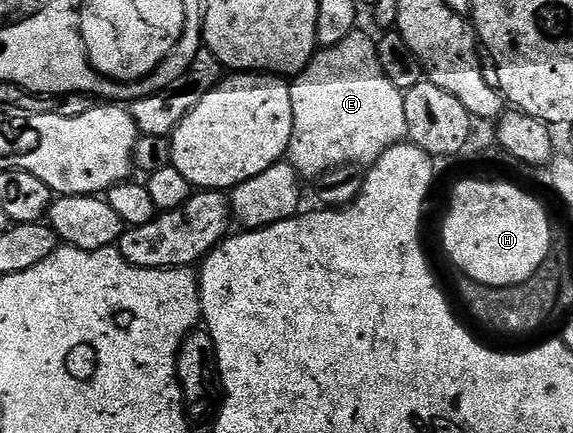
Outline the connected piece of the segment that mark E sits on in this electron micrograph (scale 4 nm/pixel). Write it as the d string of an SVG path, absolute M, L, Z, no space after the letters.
M354 33L347 36L343 41L339 41L339 45L334 47L326 47L318 50L310 59L305 68L301 70L301 74L296 76L289 83L289 92L291 93L291 113L293 114L293 132L291 133L291 141L289 142L289 150L287 152L288 162L293 164L293 168L303 177L319 177L324 171L330 167L343 167L346 165L357 165L357 162L372 164L373 160L379 158L387 148L393 143L402 142L407 135L407 117L405 116L405 96L403 91L392 84L384 75L383 69L380 67L379 57L377 56L377 44L374 36L369 33Z

